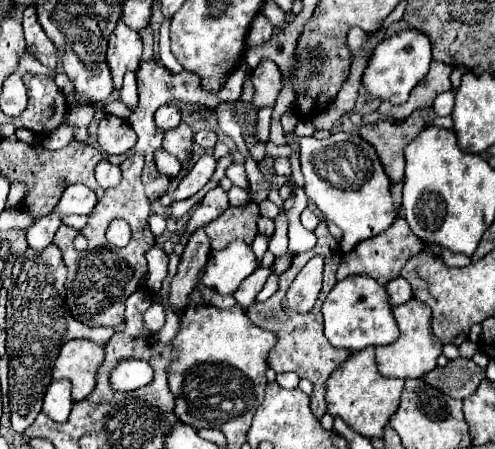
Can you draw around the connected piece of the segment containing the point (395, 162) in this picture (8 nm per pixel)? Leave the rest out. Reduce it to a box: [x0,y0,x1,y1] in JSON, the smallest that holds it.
[358,110,426,184]

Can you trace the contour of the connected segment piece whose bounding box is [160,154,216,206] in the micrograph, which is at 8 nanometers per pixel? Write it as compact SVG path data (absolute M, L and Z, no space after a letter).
M204 154L198 158L198 162L192 166L192 170L182 178L182 182L178 184L178 188L174 192L166 192L160 198L162 206L170 206L172 202L178 200L186 200L190 196L194 196L212 176L212 172L216 170L216 160L210 154Z

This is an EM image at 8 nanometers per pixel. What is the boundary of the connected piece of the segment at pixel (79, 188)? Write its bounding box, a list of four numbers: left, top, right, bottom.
[56,184,96,216]

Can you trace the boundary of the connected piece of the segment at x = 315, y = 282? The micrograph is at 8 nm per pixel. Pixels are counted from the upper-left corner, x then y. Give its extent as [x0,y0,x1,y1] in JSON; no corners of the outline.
[288,256,322,312]

